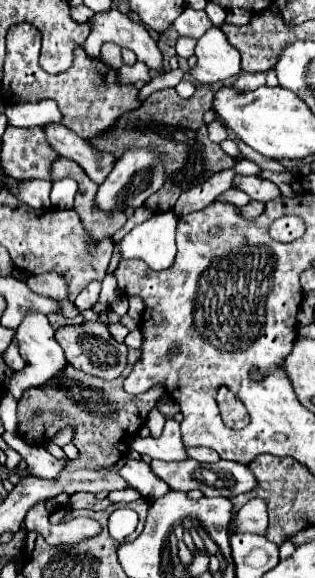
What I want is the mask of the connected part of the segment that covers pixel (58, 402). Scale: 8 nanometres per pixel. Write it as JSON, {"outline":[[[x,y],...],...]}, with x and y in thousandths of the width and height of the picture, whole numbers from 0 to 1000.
{"outline":[[[213,633],[206,644],[181,651],[168,664],[149,664],[143,671],[124,671],[124,675],[105,671],[67,685],[60,709],[54,709],[54,723],[60,723],[54,751],[92,768],[149,772],[187,744],[225,737],[238,744],[232,765],[251,775],[251,789],[235,796],[219,796],[213,813],[302,813],[327,806],[333,810],[359,806],[371,796],[397,789],[416,768],[416,751],[429,761],[448,734],[460,734],[467,727],[473,709],[498,702],[498,685],[524,678],[524,671],[498,664],[498,671],[479,671],[473,678],[448,685],[403,682],[390,671],[390,657],[403,654],[410,644],[416,640],[397,637],[371,657],[333,661],[321,654],[263,647],[238,640],[232,633]]]}

